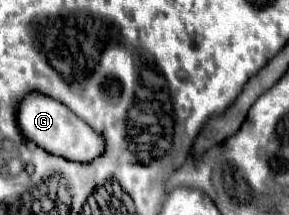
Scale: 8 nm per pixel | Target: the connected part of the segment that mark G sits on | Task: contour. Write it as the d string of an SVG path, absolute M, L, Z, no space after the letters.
M29 91L21 99L17 121L23 135L47 153L65 157L69 161L91 161L103 153L103 139L87 123L83 123L83 119L79 119L69 107L57 103L53 97L41 95L39 91Z

